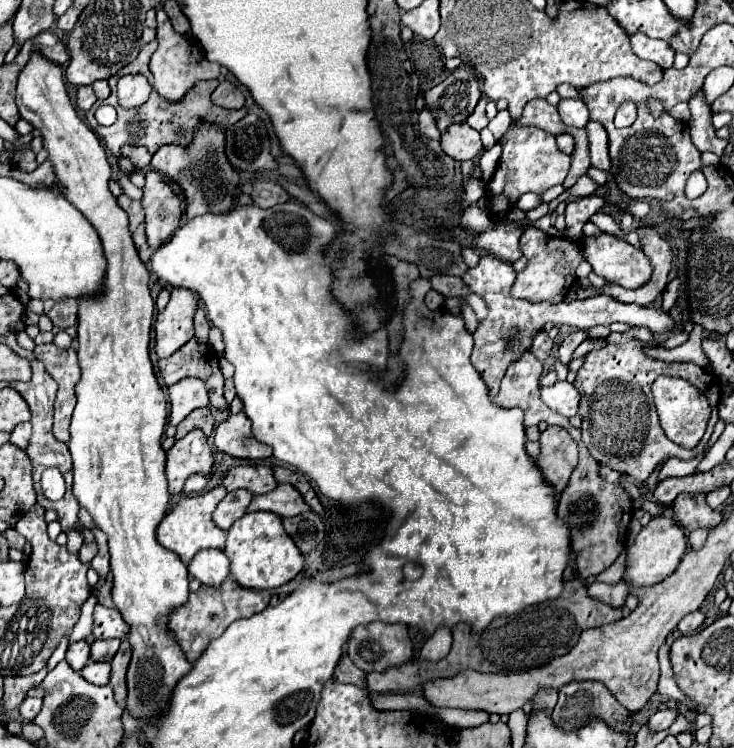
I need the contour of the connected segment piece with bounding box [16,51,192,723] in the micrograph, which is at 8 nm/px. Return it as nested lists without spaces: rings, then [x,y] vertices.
[[[38,51],[30,53],[26,67],[18,75],[16,105],[20,117],[26,119],[34,129],[40,131],[44,139],[44,149],[48,151],[48,161],[52,163],[54,175],[62,185],[62,195],[92,223],[106,255],[106,275],[102,291],[92,297],[78,299],[78,363],[82,369],[82,379],[76,385],[76,409],[70,423],[70,453],[74,461],[74,487],[72,493],[82,509],[86,509],[94,525],[108,535],[110,549],[110,573],[112,573],[112,601],[120,611],[122,619],[130,625],[126,639],[132,645],[132,659],[126,673],[128,697],[126,709],[138,723],[148,723],[162,717],[170,709],[170,697],[178,679],[192,671],[192,663],[174,641],[168,631],[168,613],[188,601],[188,569],[176,553],[170,553],[158,545],[156,529],[170,507],[170,493],[166,481],[166,453],[160,447],[162,433],[166,425],[166,399],[156,381],[148,345],[154,301],[148,289],[148,269],[140,261],[136,247],[132,243],[132,233],[128,229],[128,215],[118,205],[116,197],[110,193],[108,183],[112,179],[112,167],[106,159],[106,151],[100,145],[98,135],[76,115],[66,91],[66,77],[60,65],[42,57]]]

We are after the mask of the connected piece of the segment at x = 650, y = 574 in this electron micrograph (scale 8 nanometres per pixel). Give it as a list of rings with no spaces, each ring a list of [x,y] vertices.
[[[654,517],[646,527],[642,527],[634,545],[628,547],[626,551],[628,551],[628,559],[626,559],[628,569],[624,573],[624,581],[628,581],[634,587],[654,585],[654,583],[660,583],[666,577],[670,577],[674,573],[674,569],[678,569],[680,559],[686,551],[686,537],[674,519]]]

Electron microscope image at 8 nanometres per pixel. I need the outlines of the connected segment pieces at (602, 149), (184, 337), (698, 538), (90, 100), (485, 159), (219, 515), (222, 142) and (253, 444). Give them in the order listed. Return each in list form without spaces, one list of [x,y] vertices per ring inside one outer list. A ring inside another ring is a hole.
[[[588,123],[584,129],[588,135],[592,167],[608,171],[612,165],[610,165],[610,157],[608,157],[608,135],[606,135],[606,131],[602,131],[602,127],[592,127],[592,123]]]
[[[172,289],[170,301],[156,317],[156,353],[158,357],[170,357],[186,341],[194,337],[194,313],[198,309],[198,297],[194,291]]]
[[[696,529],[696,531],[692,531],[692,533],[690,533],[688,541],[690,541],[690,547],[692,547],[692,551],[698,551],[698,549],[702,549],[702,545],[706,543],[706,537],[708,537],[708,533],[710,533],[710,529]]]
[[[78,87],[78,93],[76,93],[76,99],[78,99],[78,107],[88,111],[94,103],[96,103],[96,95],[92,91],[92,87]]]
[[[497,142],[492,148],[486,151],[479,161],[482,169],[482,180],[489,181],[492,177],[498,161],[502,154],[502,146]]]
[[[238,489],[238,491],[234,491],[234,493],[228,493],[228,495],[218,503],[216,511],[212,513],[214,523],[216,523],[220,529],[224,529],[224,531],[230,529],[230,525],[246,513],[246,509],[248,509],[252,497],[254,497],[254,495],[252,495],[252,493],[246,493],[246,489]]]
[[[200,123],[194,129],[194,139],[186,147],[180,145],[164,145],[152,155],[150,169],[156,173],[164,173],[170,181],[174,181],[186,197],[186,219],[194,219],[196,215],[222,215],[230,213],[236,207],[236,197],[242,195],[242,175],[236,171],[226,157],[226,129],[218,123]]]
[[[244,411],[230,415],[218,425],[214,445],[224,453],[242,459],[264,459],[272,455],[272,449],[268,445],[254,439],[250,431],[250,419]]]

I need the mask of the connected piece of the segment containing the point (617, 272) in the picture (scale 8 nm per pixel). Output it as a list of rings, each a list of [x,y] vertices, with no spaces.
[[[602,233],[598,237],[582,237],[580,241],[582,241],[582,249],[584,249],[586,261],[592,265],[594,273],[604,277],[606,281],[618,283],[618,285],[622,285],[626,289],[638,289],[640,285],[644,285],[652,277],[652,263],[650,263],[650,259],[644,255],[642,249],[632,247],[624,239],[618,239],[614,235]]]

